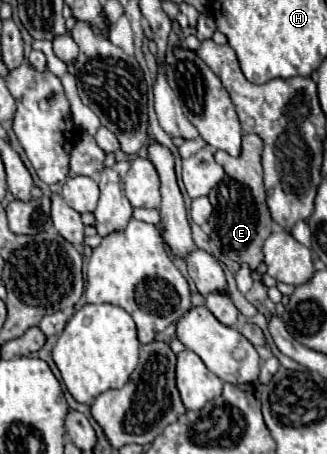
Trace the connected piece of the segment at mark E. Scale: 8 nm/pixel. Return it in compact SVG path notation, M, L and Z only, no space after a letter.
M256 134L242 136L242 152L236 158L226 154L224 150L218 150L216 162L224 168L226 180L222 180L218 186L214 186L214 190L208 194L208 198L214 206L210 224L212 224L212 230L220 238L222 254L230 260L248 264L250 272L256 272L256 268L260 266L260 262L264 258L264 254L262 254L264 238L268 238L268 234L272 234L272 226L274 226L268 206L266 206L260 154L262 154L262 140Z

